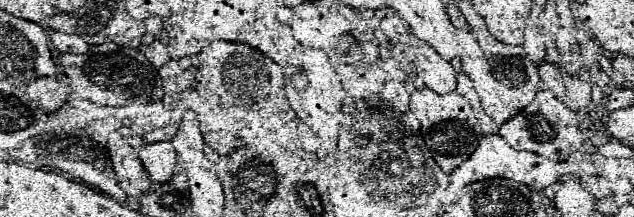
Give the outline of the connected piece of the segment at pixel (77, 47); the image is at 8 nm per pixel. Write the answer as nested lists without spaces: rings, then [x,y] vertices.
[[[51,31],[49,39],[51,39],[51,45],[57,53],[85,53],[87,51],[87,43],[81,35]]]

